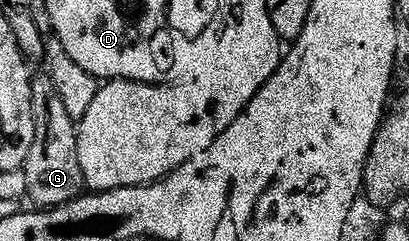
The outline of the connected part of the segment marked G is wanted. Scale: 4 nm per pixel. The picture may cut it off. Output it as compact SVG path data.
M48 73L37 74L32 81L32 112L36 118L34 145L23 165L26 179L27 198L33 199L40 209L66 207L85 194L82 165L78 161L77 120L72 119L62 103L59 90L55 88L52 76Z

